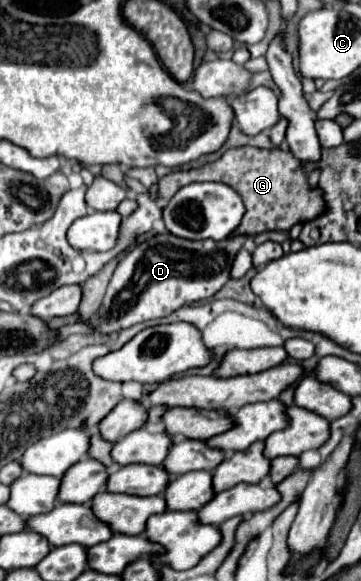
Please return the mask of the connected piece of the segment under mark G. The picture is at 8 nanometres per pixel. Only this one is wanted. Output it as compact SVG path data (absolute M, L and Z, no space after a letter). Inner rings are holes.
M232 148L220 160L202 168L166 174L158 180L158 198L162 202L168 202L174 192L192 182L222 182L234 188L242 196L246 206L244 220L240 222L236 232L244 232L248 236L256 236L266 230L290 230L296 222L314 220L320 212L324 212L324 198L320 196L320 188L308 188L302 164L292 156L292 152L284 148Z

